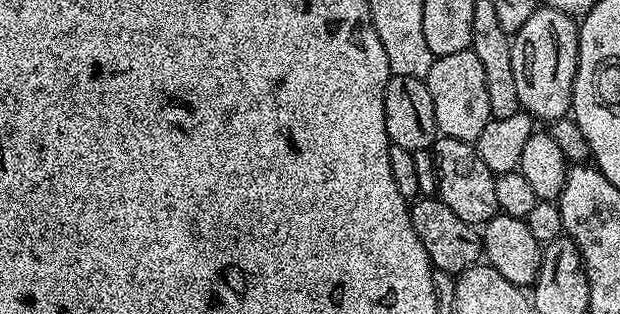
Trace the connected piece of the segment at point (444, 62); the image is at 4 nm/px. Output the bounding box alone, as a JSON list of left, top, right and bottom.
[424,49,491,144]

